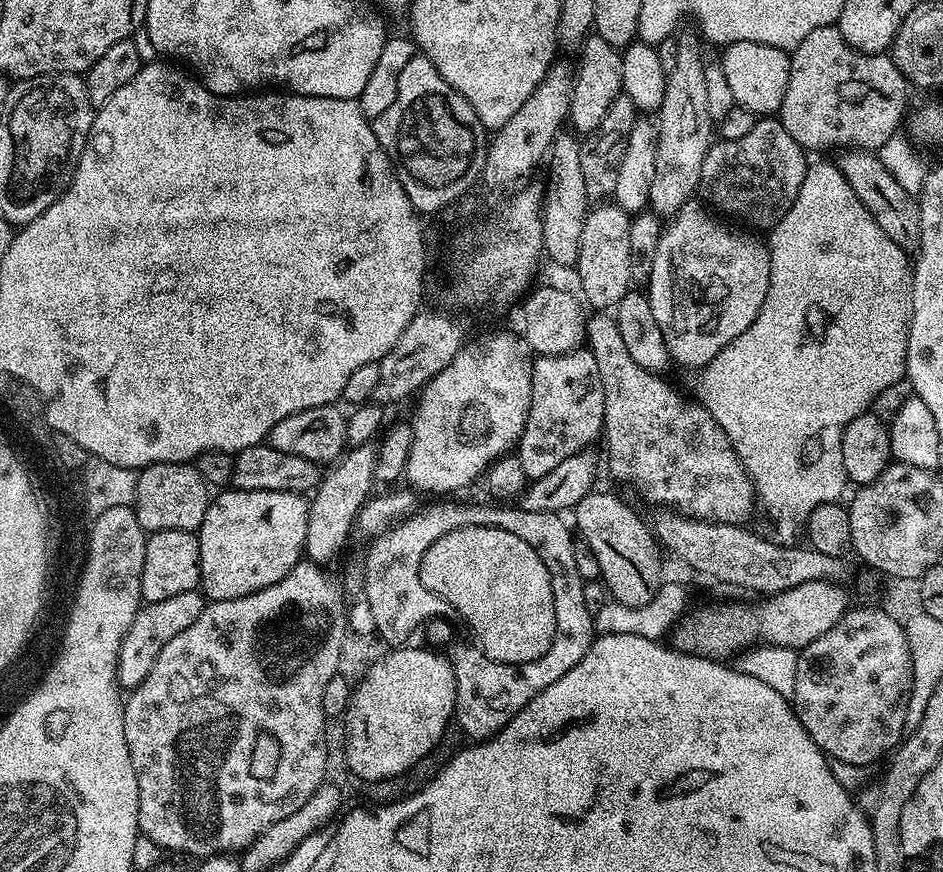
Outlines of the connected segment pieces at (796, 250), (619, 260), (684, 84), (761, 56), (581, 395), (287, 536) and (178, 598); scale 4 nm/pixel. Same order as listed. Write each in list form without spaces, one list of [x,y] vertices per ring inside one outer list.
[[[813,163],[808,173],[802,178],[802,190],[798,190],[798,198],[794,198],[794,206],[786,210],[786,214],[770,230],[767,237],[768,253],[772,269],[770,270],[770,286],[766,290],[766,302],[762,302],[762,310],[758,310],[758,318],[730,346],[726,346],[713,360],[704,365],[700,376],[699,403],[718,422],[718,426],[732,443],[742,466],[748,471],[752,480],[755,499],[768,511],[772,524],[776,527],[775,539],[784,546],[791,545],[796,531],[808,520],[808,515],[818,506],[835,504],[844,492],[846,477],[842,466],[842,434],[844,428],[854,418],[871,409],[874,398],[886,390],[886,386],[894,386],[894,382],[905,379],[908,371],[908,327],[912,321],[912,286],[910,283],[910,256],[905,249],[899,248],[874,222],[874,218],[858,202],[858,194],[850,190],[850,182],[836,167],[835,163]]]
[[[600,202],[589,207],[588,217],[582,226],[582,246],[578,246],[574,271],[580,275],[580,288],[585,296],[583,299],[596,307],[593,309],[615,309],[620,299],[630,290],[633,283],[630,274],[631,221],[629,212],[622,210],[615,202]]]
[[[695,31],[683,32],[676,40],[676,64],[673,72],[668,74],[666,94],[658,109],[658,162],[654,170],[654,186],[650,186],[650,208],[661,218],[671,218],[687,200],[697,195],[702,162],[706,162],[706,154],[714,143],[714,121],[706,103],[705,45]]]
[[[734,42],[723,52],[724,61],[719,61],[718,66],[726,74],[726,86],[730,86],[730,94],[734,94],[737,105],[750,110],[758,118],[779,113],[782,98],[786,98],[786,82],[790,82],[789,53],[762,42]]]
[[[586,346],[557,356],[536,356],[532,361],[532,389],[530,390],[530,410],[526,426],[520,435],[518,455],[522,470],[526,470],[529,481],[542,478],[554,470],[554,466],[566,462],[574,454],[591,449],[592,443],[601,439],[604,430],[604,391],[602,378],[598,378],[598,362]]]
[[[224,490],[221,496],[211,497],[208,509],[201,522],[200,538],[200,588],[209,601],[233,600],[246,594],[254,594],[274,582],[282,582],[286,574],[302,559],[306,542],[306,522],[309,501],[298,492],[278,490],[250,490],[238,492]]]
[[[199,591],[186,594],[174,594],[174,598],[165,598],[162,602],[144,604],[138,611],[134,622],[130,622],[130,630],[126,630],[124,641],[120,647],[120,662],[116,665],[116,675],[121,689],[137,688],[150,674],[158,654],[162,654],[162,646],[170,642],[170,638],[182,634],[186,626],[194,626],[198,622],[198,614],[206,607],[206,600]]]

